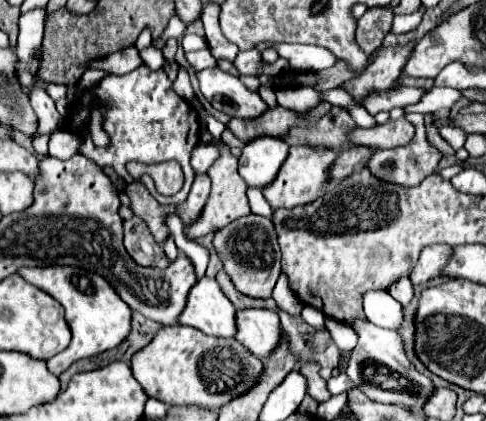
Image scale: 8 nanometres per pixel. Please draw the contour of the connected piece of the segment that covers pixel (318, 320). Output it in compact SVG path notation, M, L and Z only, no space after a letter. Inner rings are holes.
M303 306L301 316L303 316L303 320L307 320L307 324L309 324L309 326L313 326L313 328L317 328L317 330L325 326L323 314L319 314L319 310L317 310L317 308L313 308L313 306Z

